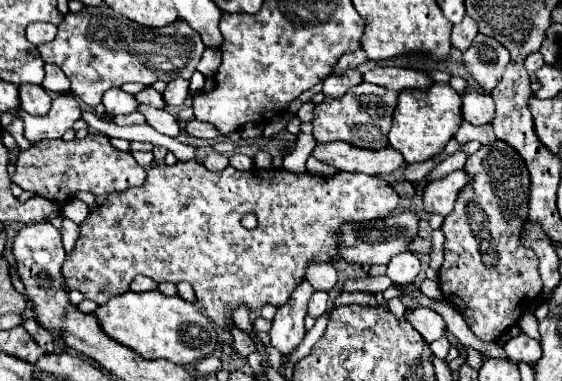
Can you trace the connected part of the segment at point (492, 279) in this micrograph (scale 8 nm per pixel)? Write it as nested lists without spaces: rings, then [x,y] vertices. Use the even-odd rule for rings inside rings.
[[[496,139],[492,145],[482,145],[474,155],[470,155],[464,165],[464,173],[470,177],[470,181],[460,191],[454,211],[442,223],[446,241],[444,263],[438,271],[438,279],[444,299],[462,313],[472,333],[482,341],[496,341],[506,329],[516,325],[526,303],[534,301],[542,293],[538,257],[520,241],[520,235],[528,221],[530,173],[518,151],[500,139]]]

